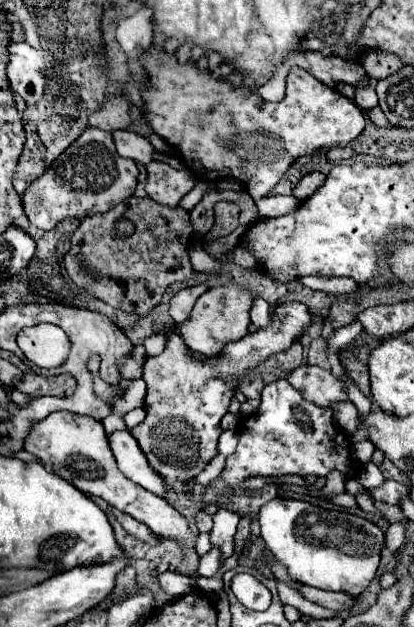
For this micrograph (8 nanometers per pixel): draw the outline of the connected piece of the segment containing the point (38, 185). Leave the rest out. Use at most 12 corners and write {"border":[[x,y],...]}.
{"border":[[88,127],[28,185],[42,231],[112,209],[138,167]]}

